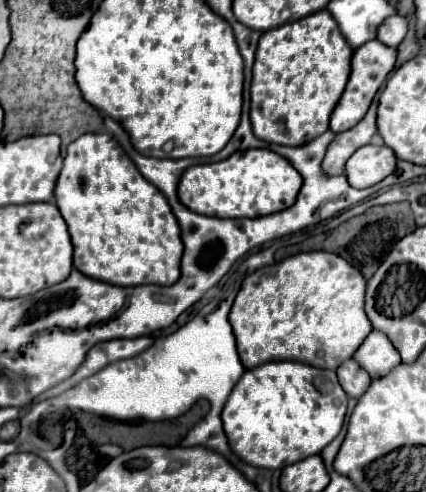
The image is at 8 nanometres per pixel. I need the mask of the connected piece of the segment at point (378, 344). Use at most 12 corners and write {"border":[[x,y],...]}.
{"border":[[371,331],[353,359],[371,379],[385,377],[401,355]]}

